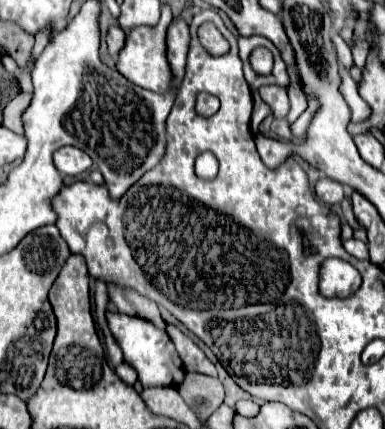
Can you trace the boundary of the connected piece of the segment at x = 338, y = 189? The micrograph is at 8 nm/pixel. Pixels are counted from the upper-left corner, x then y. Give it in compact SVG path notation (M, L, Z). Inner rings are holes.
M318 180L316 194L326 204L340 204L344 200L344 188L334 180Z

